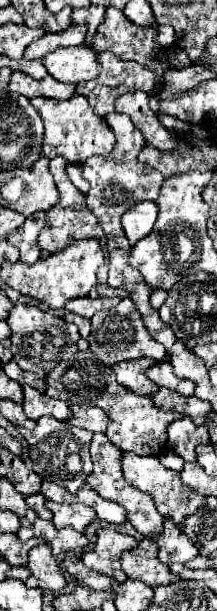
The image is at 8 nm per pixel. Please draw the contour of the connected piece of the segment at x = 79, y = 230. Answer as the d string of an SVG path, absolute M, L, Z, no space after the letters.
M56 157L50 161L50 173L54 175L56 187L60 191L60 201L52 209L46 211L48 223L38 235L40 249L44 249L48 253L58 253L62 247L68 247L74 239L82 239L82 237L98 237L98 239L102 239L102 245L106 245L106 233L98 225L96 217L86 209L84 193L78 187L74 187L74 183L70 181L70 177L66 173L66 165L68 165L68 161L64 161L62 157Z

